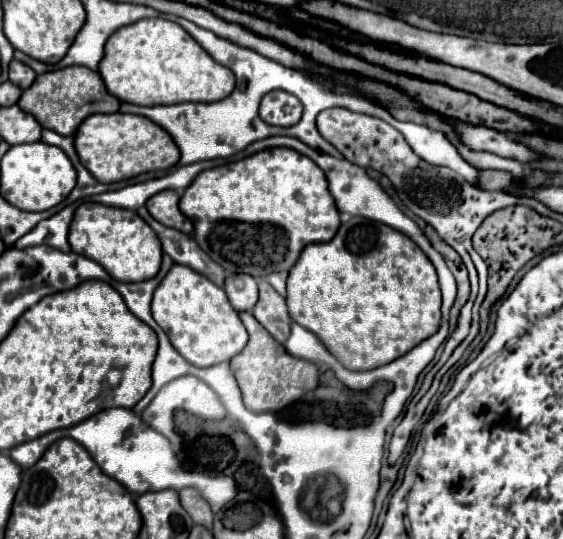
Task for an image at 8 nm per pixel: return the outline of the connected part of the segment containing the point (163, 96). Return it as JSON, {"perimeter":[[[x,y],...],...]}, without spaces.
{"perimeter":[[[152,17],[144,21],[136,21],[136,25],[126,25],[106,41],[104,57],[100,61],[100,77],[108,89],[120,101],[134,103],[134,105],[172,105],[172,103],[212,103],[228,97],[234,89],[234,75],[230,69],[216,63],[180,25]]]}

